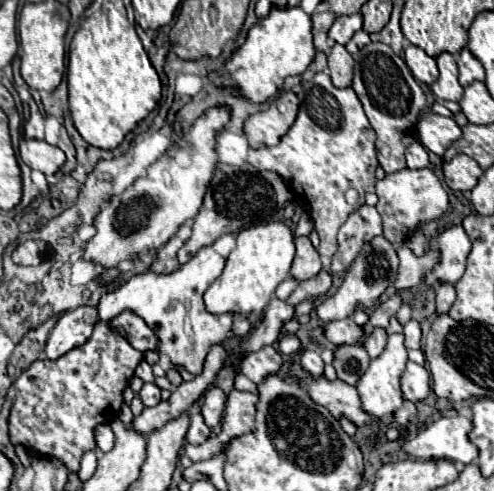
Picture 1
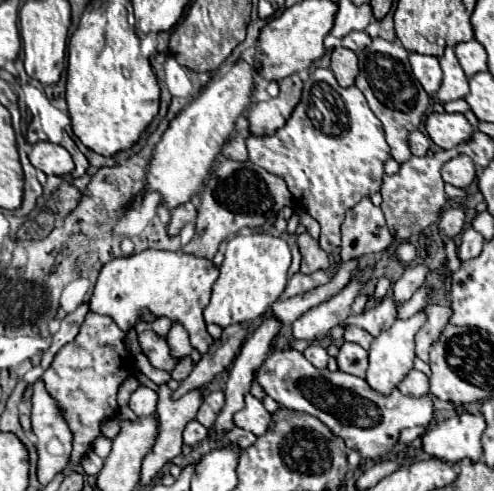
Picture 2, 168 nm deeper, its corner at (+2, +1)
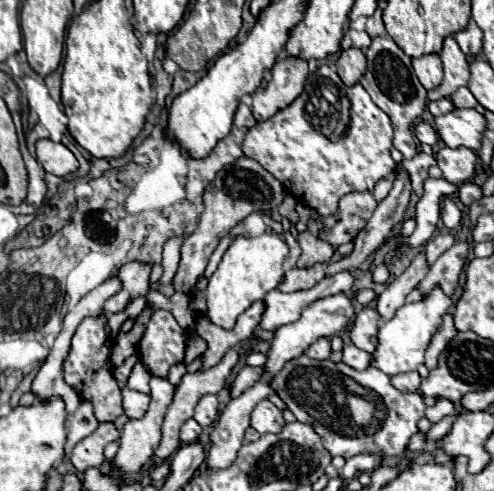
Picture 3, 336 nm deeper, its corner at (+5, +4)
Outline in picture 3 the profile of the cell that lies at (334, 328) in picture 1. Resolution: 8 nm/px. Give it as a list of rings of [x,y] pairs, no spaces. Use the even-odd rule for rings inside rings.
[[[364,308],[356,320],[354,320],[354,326],[350,330],[350,338],[352,342],[366,350],[366,352],[374,352],[376,346],[378,346],[378,326],[380,326],[380,314],[374,310],[374,308]]]

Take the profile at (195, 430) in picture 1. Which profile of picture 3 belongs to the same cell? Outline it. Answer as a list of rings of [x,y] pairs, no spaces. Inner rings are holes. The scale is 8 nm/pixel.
[[[188,420],[188,422],[184,422],[184,426],[180,428],[180,442],[182,442],[182,444],[196,442],[200,434],[202,434],[200,424],[198,424],[196,420]]]

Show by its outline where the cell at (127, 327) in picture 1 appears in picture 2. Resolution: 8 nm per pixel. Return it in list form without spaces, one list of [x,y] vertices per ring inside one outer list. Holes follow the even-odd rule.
[[[153,331],[139,333],[139,345],[141,345],[143,353],[149,357],[149,361],[151,361],[153,367],[171,371],[177,365],[177,361],[169,355],[167,341],[161,339],[161,337],[157,337],[157,333],[153,333]]]

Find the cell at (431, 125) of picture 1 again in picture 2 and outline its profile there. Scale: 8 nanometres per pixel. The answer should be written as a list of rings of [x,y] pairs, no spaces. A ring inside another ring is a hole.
[[[431,113],[425,121],[427,135],[441,149],[453,149],[455,145],[469,141],[473,127],[463,113]]]

